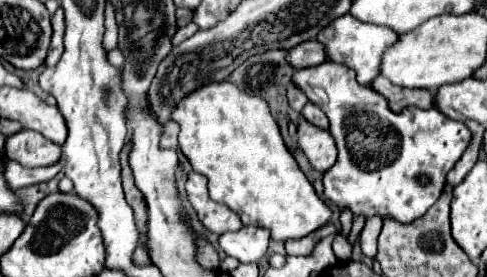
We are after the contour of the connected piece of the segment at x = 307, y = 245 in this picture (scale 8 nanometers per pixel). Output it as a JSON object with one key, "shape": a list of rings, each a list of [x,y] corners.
{"shape":[[[325,224],[325,226],[321,226],[321,230],[315,230],[309,236],[303,236],[303,238],[297,238],[297,240],[287,240],[285,242],[285,250],[287,250],[289,256],[305,256],[305,254],[311,254],[313,248],[315,248],[315,244],[319,240],[323,240],[325,236],[335,234],[335,232],[337,232],[335,226]]]}

